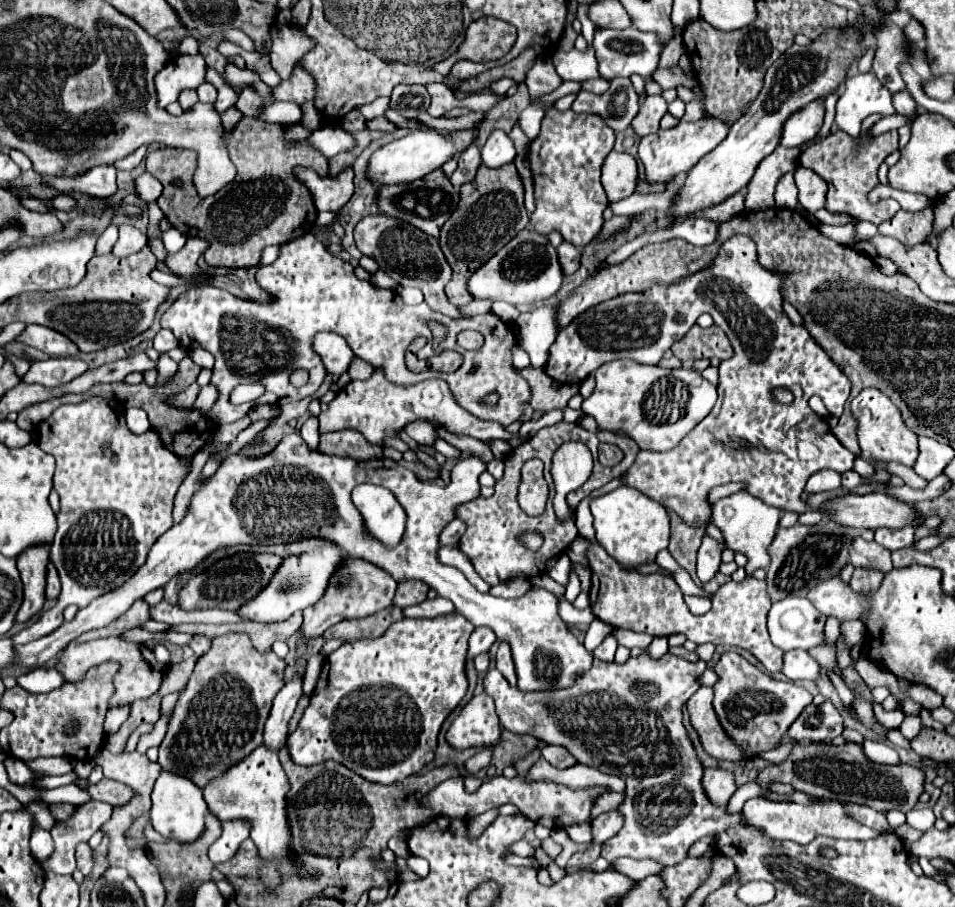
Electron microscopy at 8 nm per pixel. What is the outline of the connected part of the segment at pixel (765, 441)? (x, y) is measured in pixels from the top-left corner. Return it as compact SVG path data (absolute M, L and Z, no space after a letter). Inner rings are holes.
M735 234L725 240L725 244L721 244L717 258L705 270L699 270L697 274L681 278L681 282L669 286L653 286L643 292L623 294L601 302L579 314L567 328L563 328L549 348L545 372L559 384L581 384L591 372L609 360L631 358L643 364L657 364L663 358L663 352L669 350L671 344L677 342L683 334L687 334L703 312L709 312L714 324L729 336L735 356L719 364L719 398L709 416L703 418L673 450L641 450L631 470L623 474L627 486L633 486L665 508L675 510L681 518L685 518L685 522L689 522L689 526L705 526L711 522L711 506L707 504L707 494L719 484L741 480L747 484L747 492L761 498L769 506L801 514L805 512L805 500L801 494L813 472L833 469L843 473L853 468L855 456L833 436L829 424L819 418L807 404L809 398L817 394L831 414L843 414L845 392L851 390L851 382L825 354L825 350L811 338L811 334L803 326L791 324L787 318L781 296L785 280L785 274L771 272L757 262L757 246L749 236ZM775 386L785 386L793 392L795 408L791 408L791 404L775 404L771 400L771 390ZM799 444L801 448L807 448L803 444L817 444L817 456L809 458L807 454L799 452Z

